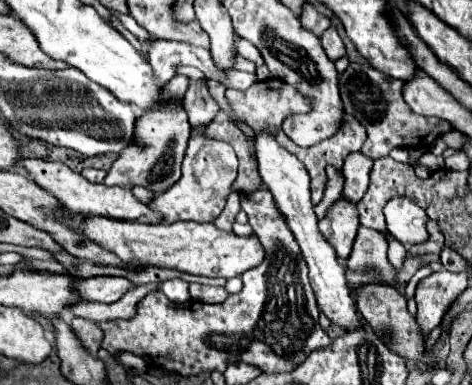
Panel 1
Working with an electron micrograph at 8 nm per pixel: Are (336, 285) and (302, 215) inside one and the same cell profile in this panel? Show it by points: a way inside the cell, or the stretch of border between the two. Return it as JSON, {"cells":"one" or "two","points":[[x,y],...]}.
{"cells":"one","points":[[317,250]]}

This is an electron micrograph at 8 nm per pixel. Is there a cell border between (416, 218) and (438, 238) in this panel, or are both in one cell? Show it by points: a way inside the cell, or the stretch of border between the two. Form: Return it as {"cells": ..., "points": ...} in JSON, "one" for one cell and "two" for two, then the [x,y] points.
{"cells":"two","points":[[408,249],[409,246],[425,243],[429,239],[429,231],[427,230],[427,224],[429,223],[429,220]]}

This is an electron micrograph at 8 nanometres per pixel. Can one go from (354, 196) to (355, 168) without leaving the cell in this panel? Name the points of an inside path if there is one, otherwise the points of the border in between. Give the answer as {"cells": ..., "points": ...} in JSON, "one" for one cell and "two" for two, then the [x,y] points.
{"cells":"one","points":[[362,184]]}

